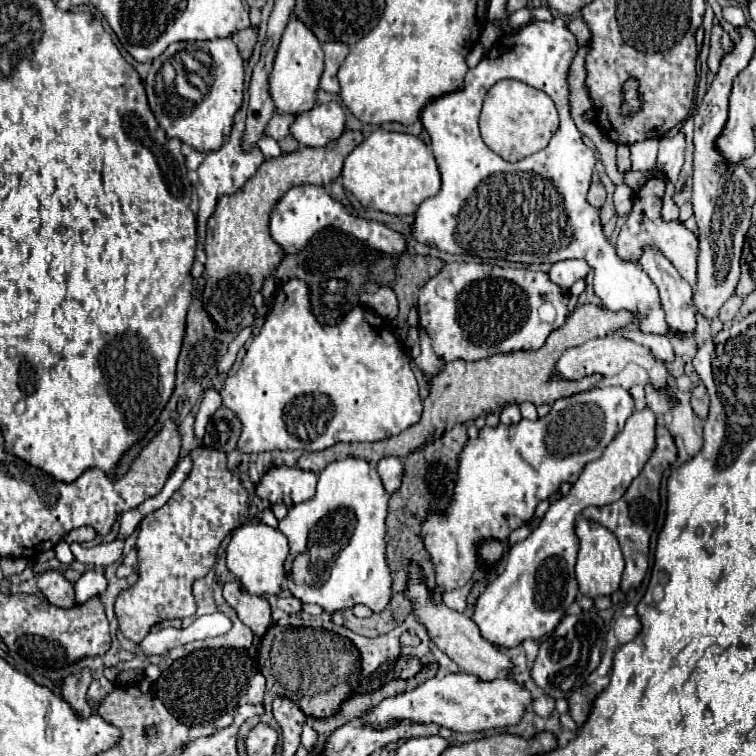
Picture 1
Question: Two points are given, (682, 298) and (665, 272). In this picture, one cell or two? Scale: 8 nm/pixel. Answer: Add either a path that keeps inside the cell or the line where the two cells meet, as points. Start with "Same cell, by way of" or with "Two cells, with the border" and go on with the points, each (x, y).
Same cell, by way of (672, 287)

